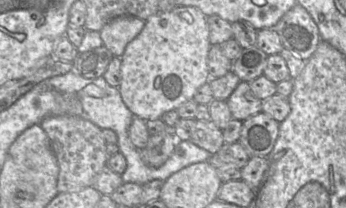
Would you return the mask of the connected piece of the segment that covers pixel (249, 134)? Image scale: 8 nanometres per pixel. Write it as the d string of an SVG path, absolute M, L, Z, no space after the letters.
M264 112L243 121L239 142L250 157L267 157L278 138L280 123Z

